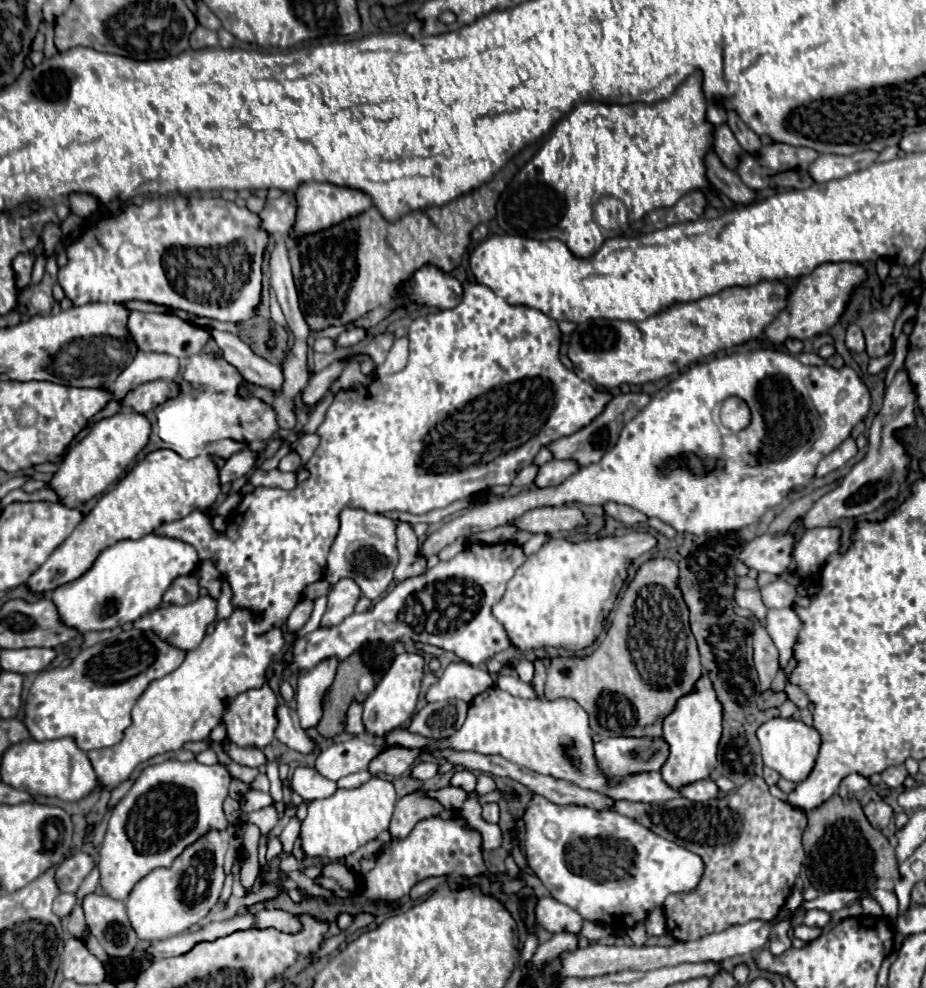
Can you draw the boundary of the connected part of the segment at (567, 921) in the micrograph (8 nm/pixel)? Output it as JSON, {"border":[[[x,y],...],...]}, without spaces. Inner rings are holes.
{"border":[[[544,897],[538,899],[536,905],[536,921],[540,927],[544,927],[550,933],[576,933],[582,931],[582,917],[576,913],[576,909],[552,899]]]}

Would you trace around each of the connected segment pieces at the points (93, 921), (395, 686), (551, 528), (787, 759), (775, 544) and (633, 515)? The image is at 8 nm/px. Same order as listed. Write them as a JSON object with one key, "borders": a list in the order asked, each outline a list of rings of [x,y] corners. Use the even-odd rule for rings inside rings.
{"borders":[[[[90,893],[82,901],[90,933],[112,957],[128,957],[136,949],[136,931],[132,929],[126,905],[108,895]]],[[[400,653],[394,657],[390,669],[382,677],[382,681],[374,687],[374,691],[364,701],[364,727],[368,735],[386,735],[388,731],[404,725],[416,707],[420,695],[420,683],[424,677],[424,659],[420,653]]],[[[562,505],[562,507],[538,507],[516,521],[518,529],[530,531],[530,533],[560,533],[560,531],[572,531],[576,527],[582,527],[588,523],[586,515],[578,507]]],[[[774,717],[766,723],[762,723],[756,731],[756,737],[758,737],[760,747],[762,747],[764,765],[776,769],[784,779],[790,779],[794,783],[808,777],[808,773],[812,771],[812,767],[816,763],[816,755],[818,755],[820,741],[822,741],[820,733],[812,725],[806,725],[794,717],[788,717],[788,719]]],[[[766,533],[750,541],[742,549],[740,561],[756,571],[784,575],[790,565],[790,551],[792,551],[792,537],[788,533],[774,537]]],[[[606,503],[604,505],[606,515],[626,523],[626,525],[636,525],[636,523],[644,523],[648,517],[644,513],[640,513],[638,509],[632,509],[628,505],[620,505],[620,503]]]]}

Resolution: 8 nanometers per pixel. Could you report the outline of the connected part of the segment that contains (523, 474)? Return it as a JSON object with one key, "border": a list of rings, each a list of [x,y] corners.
{"border":[[[530,465],[527,468],[523,468],[518,477],[514,479],[512,485],[516,487],[529,487],[533,484],[533,481],[537,475],[539,467],[536,465]]]}

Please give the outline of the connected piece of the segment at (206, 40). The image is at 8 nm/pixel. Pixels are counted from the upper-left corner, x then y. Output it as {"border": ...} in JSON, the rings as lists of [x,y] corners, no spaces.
{"border":[[[198,25],[190,37],[190,47],[192,49],[204,49],[204,47],[218,47],[218,37],[214,31]]]}

